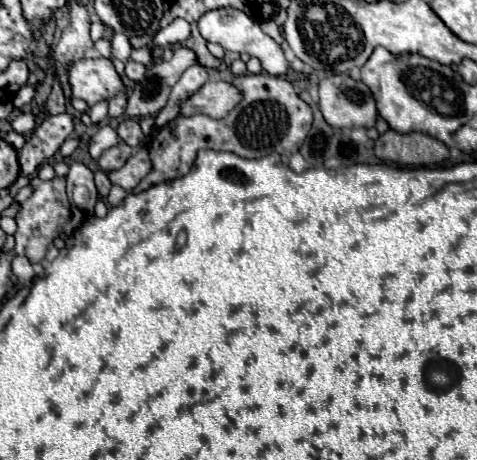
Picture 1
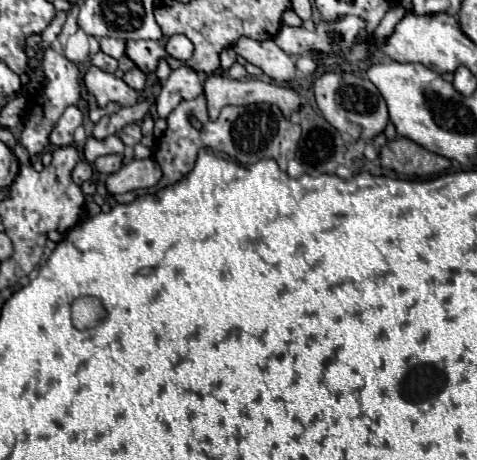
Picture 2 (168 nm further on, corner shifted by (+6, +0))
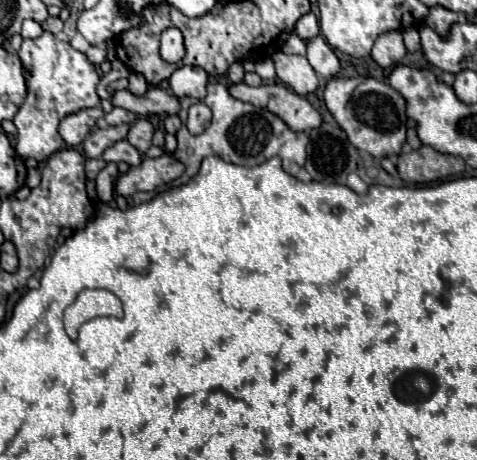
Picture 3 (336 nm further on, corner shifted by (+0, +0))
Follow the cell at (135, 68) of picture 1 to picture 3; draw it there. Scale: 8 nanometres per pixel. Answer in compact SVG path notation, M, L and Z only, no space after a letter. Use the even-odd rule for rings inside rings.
M132 73L132 75L128 77L128 81L130 81L130 87L128 87L128 89L130 89L134 95L144 95L144 93L146 93L148 83L146 83L144 75L140 75L140 73Z

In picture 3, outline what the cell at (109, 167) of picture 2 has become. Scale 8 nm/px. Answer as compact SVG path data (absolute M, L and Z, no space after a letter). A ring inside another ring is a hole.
M108 163L96 177L96 190L98 197L104 203L113 199L114 181L118 177L118 167L114 163Z

